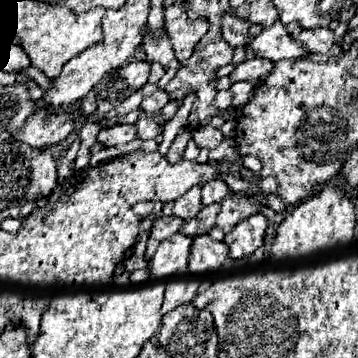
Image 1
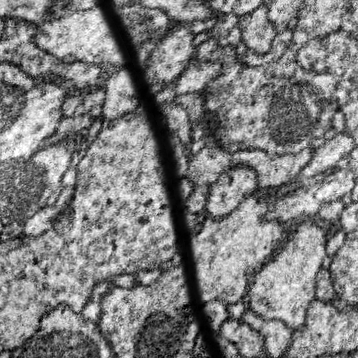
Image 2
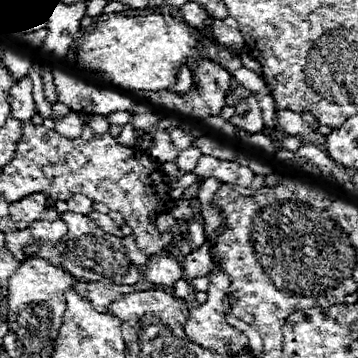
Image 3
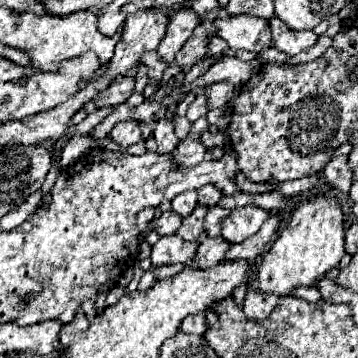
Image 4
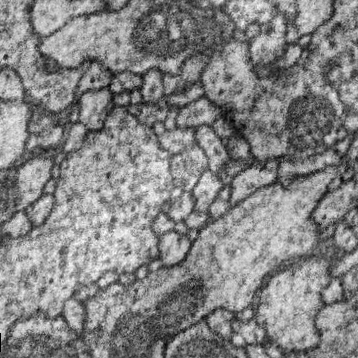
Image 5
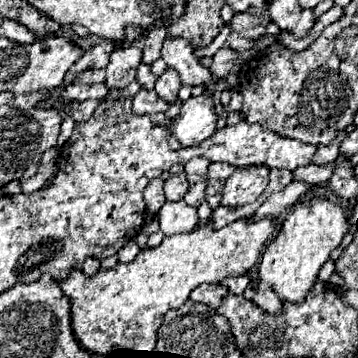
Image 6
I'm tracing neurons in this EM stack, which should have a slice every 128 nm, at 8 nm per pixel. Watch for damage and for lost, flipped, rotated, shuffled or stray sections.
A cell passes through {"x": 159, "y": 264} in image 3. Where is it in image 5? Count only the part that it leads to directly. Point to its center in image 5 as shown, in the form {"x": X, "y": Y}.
{"x": 176, "y": 141}

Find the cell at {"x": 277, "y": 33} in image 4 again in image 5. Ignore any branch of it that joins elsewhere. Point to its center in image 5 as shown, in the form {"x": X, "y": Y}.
{"x": 265, "y": 49}

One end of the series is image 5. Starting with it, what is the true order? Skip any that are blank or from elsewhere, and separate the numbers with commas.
5, 2, 6, 4, 1, 3

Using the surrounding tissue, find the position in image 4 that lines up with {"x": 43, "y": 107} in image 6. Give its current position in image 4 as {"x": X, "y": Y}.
{"x": 30, "y": 146}

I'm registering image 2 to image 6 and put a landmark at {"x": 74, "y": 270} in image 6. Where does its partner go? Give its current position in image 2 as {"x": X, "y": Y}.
{"x": 102, "y": 301}

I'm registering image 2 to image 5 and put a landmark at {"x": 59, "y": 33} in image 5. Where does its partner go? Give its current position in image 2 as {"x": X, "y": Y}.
{"x": 67, "y": 26}

